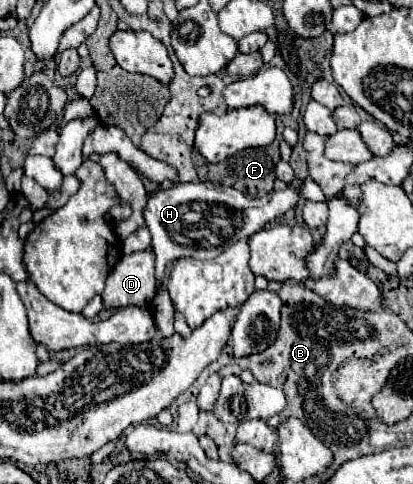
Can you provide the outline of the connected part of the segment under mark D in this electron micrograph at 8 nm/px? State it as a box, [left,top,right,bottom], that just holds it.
[103,249,155,309]

